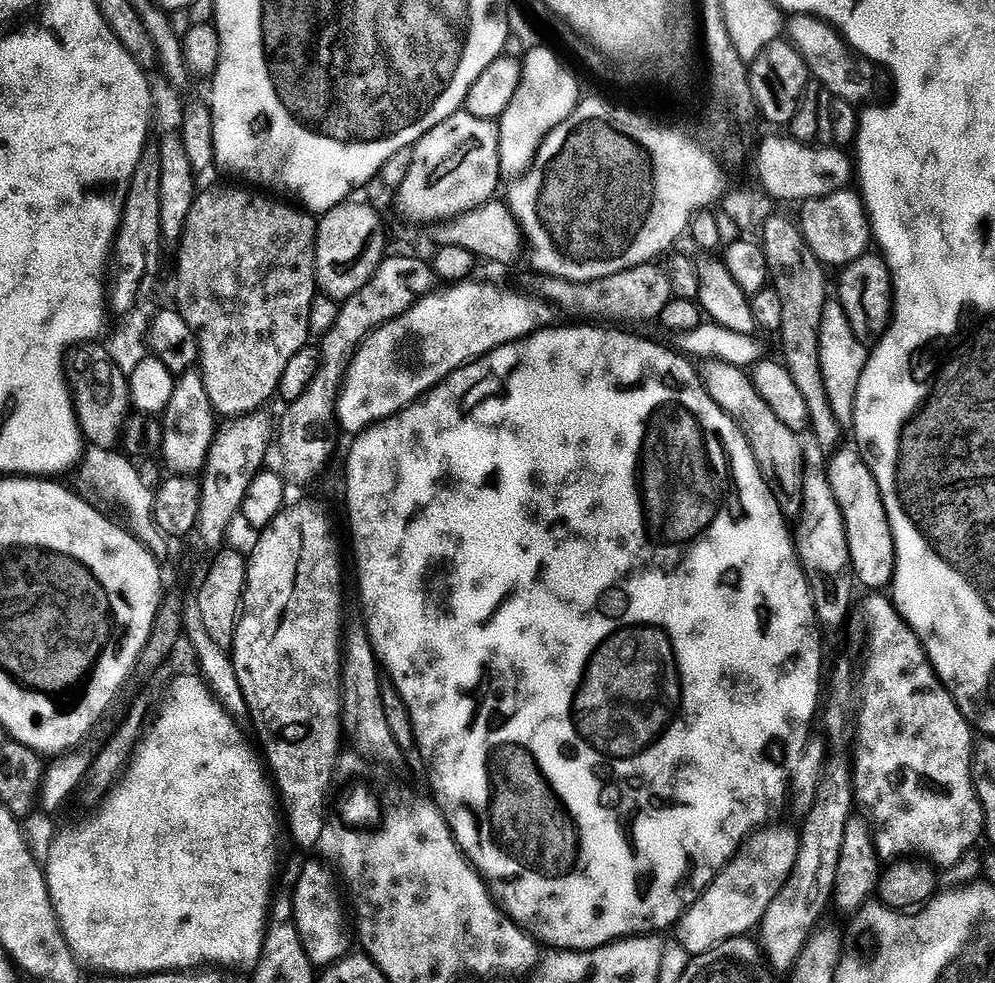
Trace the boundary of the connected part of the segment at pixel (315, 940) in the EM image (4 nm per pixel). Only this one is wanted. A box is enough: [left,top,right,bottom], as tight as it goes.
[292,864,350,966]

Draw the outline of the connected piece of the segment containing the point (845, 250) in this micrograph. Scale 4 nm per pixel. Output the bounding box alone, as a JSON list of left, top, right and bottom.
[798,191,873,265]

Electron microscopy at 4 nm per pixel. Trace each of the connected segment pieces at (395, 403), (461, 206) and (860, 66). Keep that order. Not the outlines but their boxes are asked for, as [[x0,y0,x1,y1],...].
[[336,282,537,434],[398,110,502,217],[786,14,873,106]]

